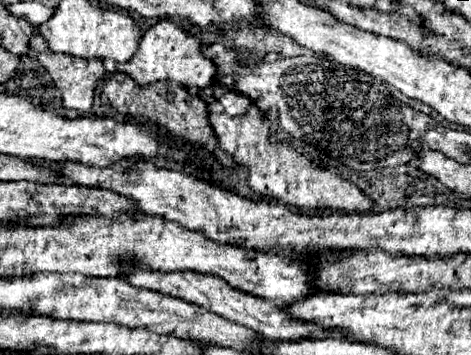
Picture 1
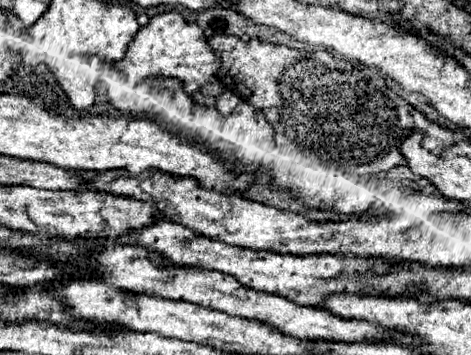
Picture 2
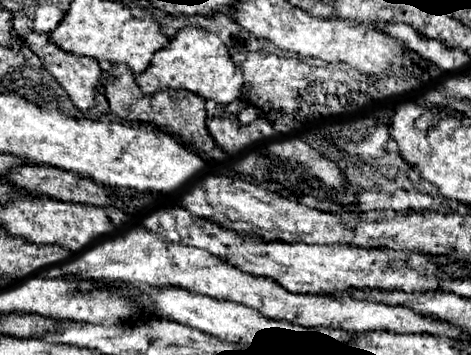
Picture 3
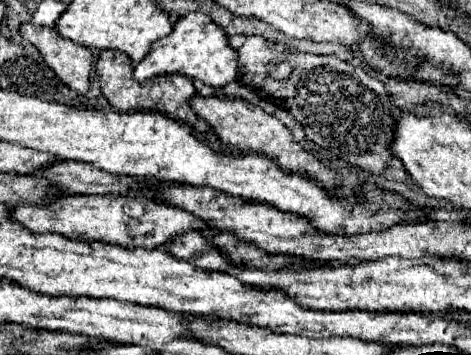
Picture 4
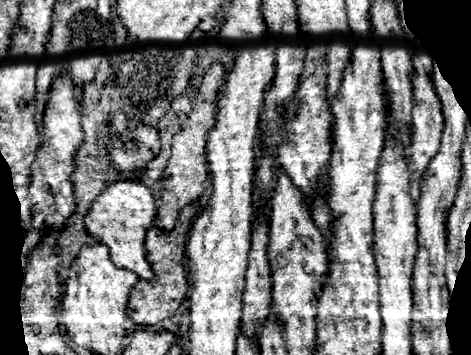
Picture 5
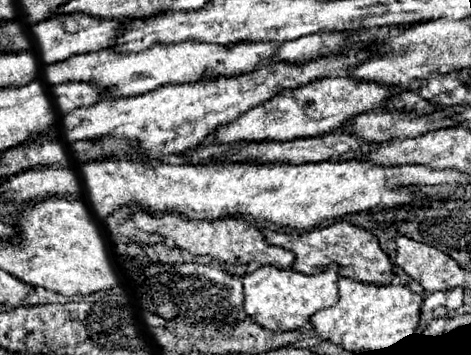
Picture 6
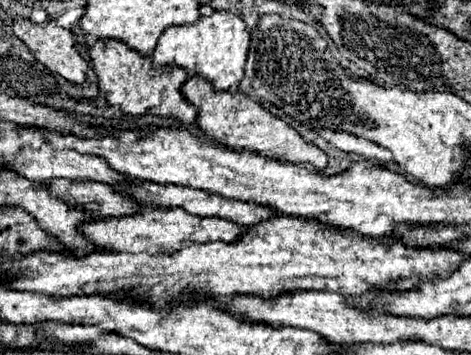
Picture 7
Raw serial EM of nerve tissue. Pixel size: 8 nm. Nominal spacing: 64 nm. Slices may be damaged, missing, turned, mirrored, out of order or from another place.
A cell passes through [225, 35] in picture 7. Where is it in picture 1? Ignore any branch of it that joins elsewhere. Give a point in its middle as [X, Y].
[168, 52]

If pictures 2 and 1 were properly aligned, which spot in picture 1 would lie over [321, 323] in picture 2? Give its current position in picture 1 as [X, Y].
[311, 330]

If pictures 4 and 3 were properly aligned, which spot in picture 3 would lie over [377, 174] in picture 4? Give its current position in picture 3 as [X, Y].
[367, 156]

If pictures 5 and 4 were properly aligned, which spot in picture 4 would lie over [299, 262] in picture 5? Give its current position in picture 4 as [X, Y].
[131, 229]

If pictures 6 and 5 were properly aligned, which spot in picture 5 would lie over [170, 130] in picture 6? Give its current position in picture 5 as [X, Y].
[292, 119]

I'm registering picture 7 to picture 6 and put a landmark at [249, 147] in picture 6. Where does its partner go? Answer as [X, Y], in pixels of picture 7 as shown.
[204, 208]

